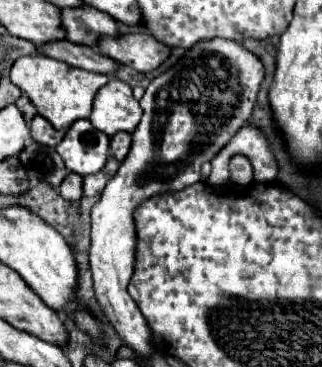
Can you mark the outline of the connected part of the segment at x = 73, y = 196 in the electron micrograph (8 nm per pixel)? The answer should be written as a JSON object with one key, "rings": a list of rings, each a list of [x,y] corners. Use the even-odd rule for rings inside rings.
{"rings":[[[69,174],[59,186],[59,192],[65,200],[81,200],[83,198],[83,178]]]}

